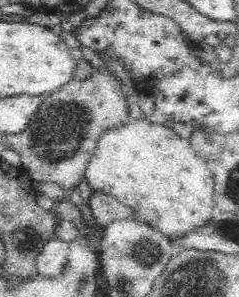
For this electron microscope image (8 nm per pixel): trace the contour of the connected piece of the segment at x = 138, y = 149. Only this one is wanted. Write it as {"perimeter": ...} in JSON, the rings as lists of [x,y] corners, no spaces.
{"perimeter":[[[133,120],[124,128],[115,128],[101,136],[96,155],[92,157],[86,171],[86,179],[93,191],[103,191],[131,208],[133,217],[147,222],[165,237],[181,239],[189,233],[200,232],[216,220],[217,179],[208,162],[197,153],[190,138],[181,138],[171,128],[146,120]]]}

